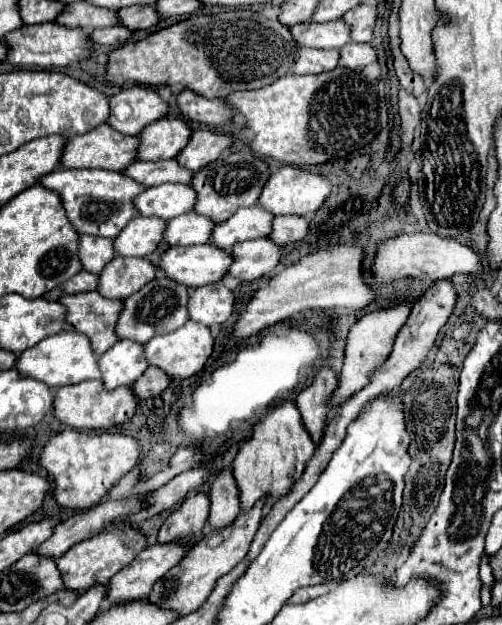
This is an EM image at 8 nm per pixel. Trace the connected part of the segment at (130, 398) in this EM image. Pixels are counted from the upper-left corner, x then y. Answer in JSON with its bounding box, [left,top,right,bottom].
[55,381,137,429]

